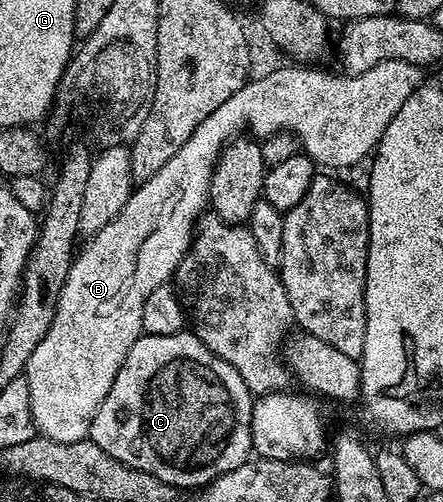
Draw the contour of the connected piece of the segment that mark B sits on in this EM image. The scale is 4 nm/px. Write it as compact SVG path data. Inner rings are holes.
M398 60L379 62L379 66L375 66L358 76L348 74L332 76L329 72L319 72L315 69L318 67L315 66L293 67L297 68L277 68L274 72L259 77L258 80L256 78L250 79L239 90L235 90L235 94L231 94L231 98L227 98L227 102L223 102L223 106L219 106L219 110L211 110L211 114L207 114L207 118L203 118L203 122L199 122L199 126L195 126L195 134L191 134L191 138L187 138L187 142L183 142L183 146L179 146L179 150L175 150L175 155L169 161L163 162L161 169L156 174L151 174L151 178L140 181L134 187L133 192L127 198L127 206L123 206L120 214L110 224L103 226L97 233L94 233L90 239L93 241L82 252L80 249L76 253L73 263L69 266L65 285L61 287L61 296L57 299L57 309L55 310L55 318L51 322L51 330L47 330L43 342L39 342L39 346L35 346L35 354L31 354L23 373L27 378L27 386L31 390L31 398L29 399L31 414L40 435L51 438L55 442L79 442L88 437L95 414L99 414L99 406L103 406L103 398L107 398L107 394L115 382L115 374L119 374L119 366L123 366L123 358L127 358L127 350L131 350L131 346L135 346L135 342L143 334L144 302L156 287L170 283L171 277L176 273L182 258L187 254L189 245L193 242L197 222L201 219L209 203L209 188L213 177L213 168L217 165L221 153L225 151L225 148L232 140L238 139L245 133L253 138L266 138L277 133L289 133L297 141L300 151L304 155L310 156L314 164L322 169L349 168L352 164L359 163L365 155L366 159L376 149L377 143L383 138L383 130L387 130L387 126L391 126L391 118L395 118L395 114L399 114L399 106L403 106L403 102L407 102L407 98L411 98L411 94L420 86L423 79L422 65L399 62Z

